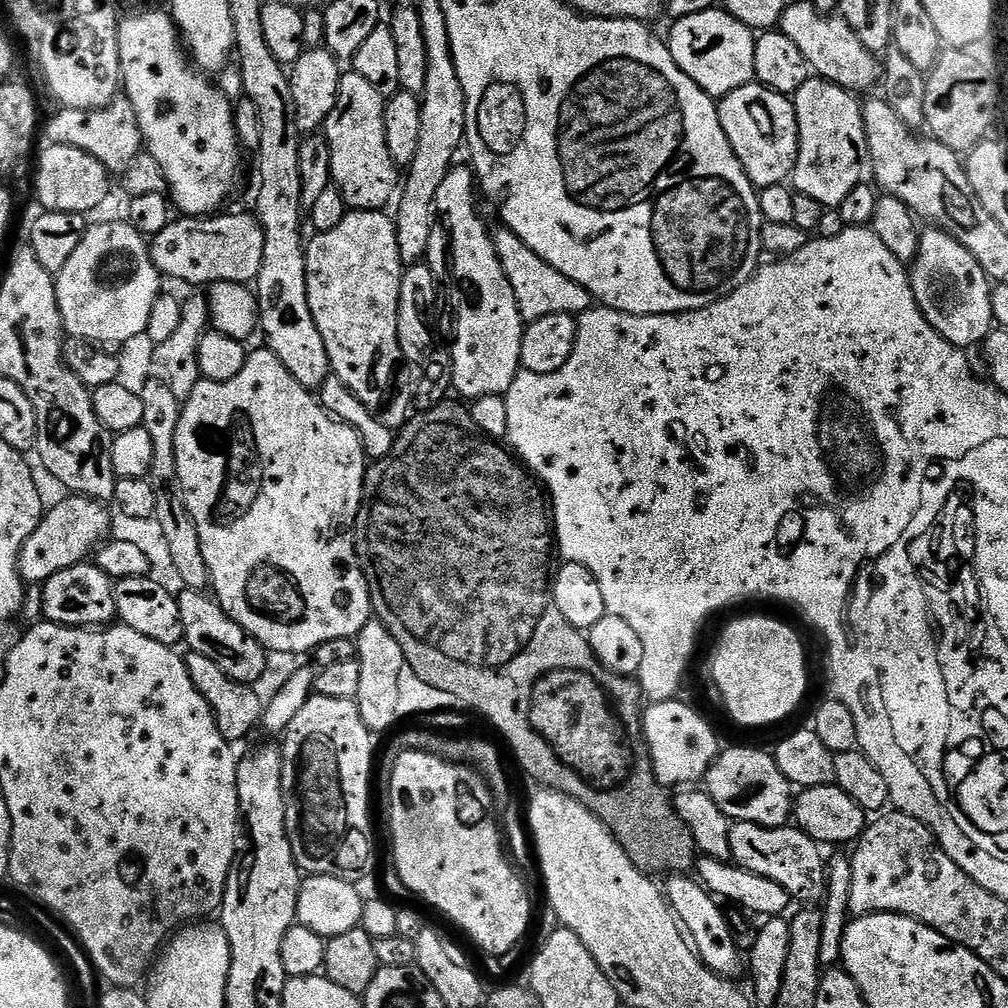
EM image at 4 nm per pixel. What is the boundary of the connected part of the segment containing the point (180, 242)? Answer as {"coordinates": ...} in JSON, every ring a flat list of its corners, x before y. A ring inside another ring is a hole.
{"coordinates":[[253,213,179,217,151,239,155,266,167,279,211,286,217,282,250,284,255,281,265,254,265,232]]}

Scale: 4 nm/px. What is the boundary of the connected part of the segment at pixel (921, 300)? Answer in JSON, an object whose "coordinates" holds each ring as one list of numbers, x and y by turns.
{"coordinates":[[932,226,920,233,920,245,916,251,916,259,911,261,910,275,912,277,912,289,914,298,930,326,946,338,955,348,972,350,972,347,983,345,984,339,994,331,992,319,992,289,993,281,989,280,987,274,982,270,978,258,966,250,966,246,959,244,949,232]]}

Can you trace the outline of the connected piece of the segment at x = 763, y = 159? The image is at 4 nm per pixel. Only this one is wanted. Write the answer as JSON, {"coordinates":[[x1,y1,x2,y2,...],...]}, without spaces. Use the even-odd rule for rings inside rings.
{"coordinates":[[753,82,723,96,718,107,722,130,726,130,726,138,750,182,757,189,785,183,792,175,800,149,795,103,785,93]]}

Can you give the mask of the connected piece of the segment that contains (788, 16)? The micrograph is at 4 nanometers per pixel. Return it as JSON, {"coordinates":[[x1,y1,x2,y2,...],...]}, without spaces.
{"coordinates":[[810,2,789,3,778,28,786,34,786,38,790,38,790,42,794,42,794,46,798,46,798,50,802,50,809,69,819,79,847,88,853,94,868,92,875,84,877,87,882,72,877,53,866,50,866,46,858,42,858,34,854,34,854,30,850,30,848,23,839,15,819,12]]}

